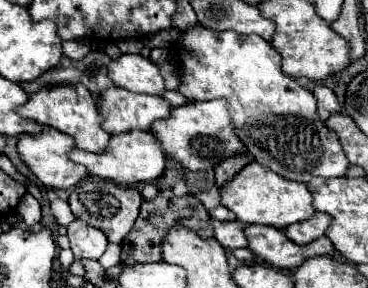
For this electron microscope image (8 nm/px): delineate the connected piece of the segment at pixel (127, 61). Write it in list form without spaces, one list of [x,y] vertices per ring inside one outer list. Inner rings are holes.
[[[121,55],[109,63],[109,77],[115,85],[147,95],[163,95],[165,79],[159,73],[159,67],[141,55]]]

